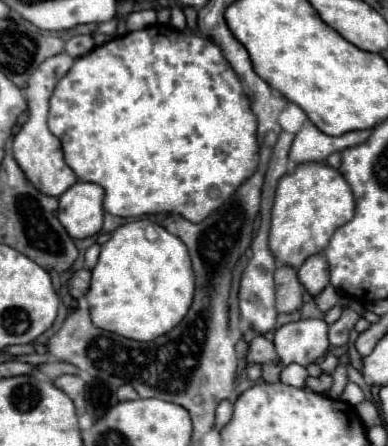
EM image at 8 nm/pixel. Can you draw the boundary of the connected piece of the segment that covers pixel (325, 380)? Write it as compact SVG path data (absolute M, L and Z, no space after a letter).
M321 374L319 378L307 378L307 386L313 392L327 392L333 386L333 376L331 374Z

